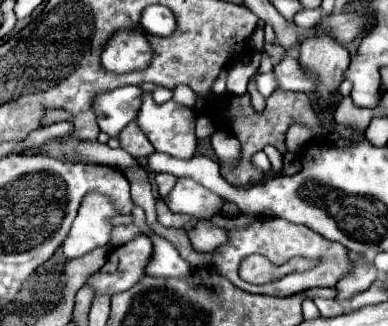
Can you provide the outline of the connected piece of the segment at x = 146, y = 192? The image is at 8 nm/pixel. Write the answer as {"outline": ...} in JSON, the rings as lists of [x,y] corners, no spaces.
{"outline":[[[131,183],[131,197],[135,201],[135,205],[141,205],[145,215],[147,215],[147,225],[151,227],[157,221],[157,213],[155,213],[155,197],[151,193],[151,185],[149,183]]]}

